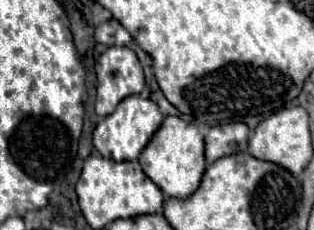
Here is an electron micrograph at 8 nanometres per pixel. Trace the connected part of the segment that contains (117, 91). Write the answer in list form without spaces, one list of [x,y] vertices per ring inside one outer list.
[[[109,47],[99,57],[99,61],[95,65],[95,71],[97,71],[97,103],[95,103],[95,111],[101,117],[111,115],[121,99],[125,99],[129,95],[137,95],[145,87],[143,67],[141,67],[137,55],[129,47]]]

